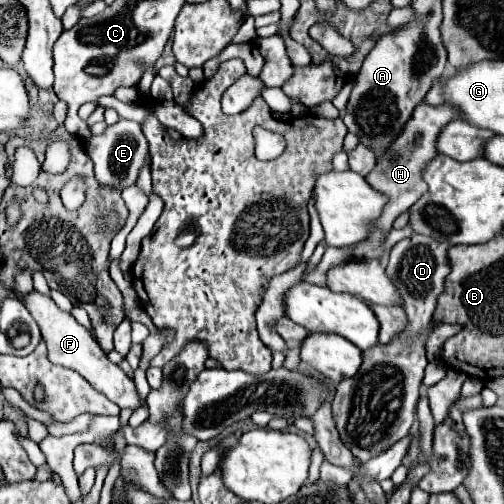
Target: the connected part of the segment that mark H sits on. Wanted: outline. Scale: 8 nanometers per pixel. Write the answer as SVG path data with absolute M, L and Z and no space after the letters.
M421 102L413 116L409 118L409 122L405 124L403 132L399 134L399 138L391 144L391 148L383 154L383 158L375 164L375 168L367 174L367 182L389 196L389 202L379 218L379 222L375 222L373 230L389 230L393 220L409 210L409 206L413 206L413 202L417 202L417 198L425 192L425 180L423 180L423 170L425 166L437 156L437 134L441 134L441 130L453 120L457 118L457 110L453 110L453 106L431 106L427 102Z

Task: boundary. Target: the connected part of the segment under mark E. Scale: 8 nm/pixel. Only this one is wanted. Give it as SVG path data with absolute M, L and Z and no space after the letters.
M119 120L117 124L109 126L105 130L105 134L89 138L89 142L85 146L85 152L95 164L97 182L103 184L103 186L115 188L115 190L123 190L123 188L135 184L135 180L139 176L139 170L145 166L147 140L145 140L145 136L141 132L141 126L137 122Z

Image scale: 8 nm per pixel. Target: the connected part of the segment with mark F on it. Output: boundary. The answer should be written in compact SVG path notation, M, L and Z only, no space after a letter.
M31 290L31 292L23 298L23 304L25 304L25 308L31 312L31 316L39 322L43 340L45 340L47 350L49 350L49 360L51 360L53 364L79 372L87 382L91 382L91 386L93 386L97 392L105 394L105 396L107 396L111 402L115 402L119 408L137 410L137 408L145 406L145 400L137 394L135 382L133 382L117 364L113 364L113 362L105 356L105 352L99 348L99 344L95 342L95 338L91 336L91 332L89 332L85 326L81 326L71 314L63 312L63 310L51 300L51 296L39 294L37 290Z

